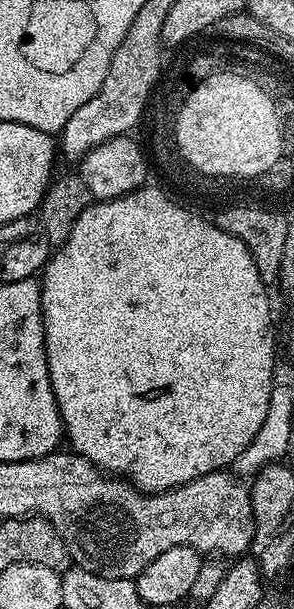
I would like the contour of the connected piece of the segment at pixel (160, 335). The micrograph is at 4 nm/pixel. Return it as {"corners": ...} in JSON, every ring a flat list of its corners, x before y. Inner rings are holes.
{"corners":[[146,184,109,202,94,201,75,222,71,236,52,251,39,278,41,315,45,317,45,355,49,365,51,388,65,421,67,442,102,470,133,483,146,494,174,490,199,476,216,474,232,467,233,462,255,440,275,385,273,369,277,366,277,338,273,335,273,310,269,307,267,284,251,260,251,252,235,236,223,232,215,223,175,203,168,193]]}

